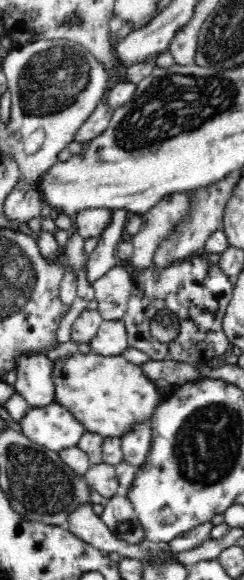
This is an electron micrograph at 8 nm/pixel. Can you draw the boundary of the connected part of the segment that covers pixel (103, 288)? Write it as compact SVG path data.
M120 264L109 269L93 283L97 310L104 319L120 319L126 315L130 299L131 274Z

